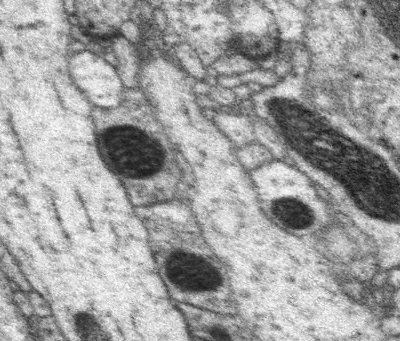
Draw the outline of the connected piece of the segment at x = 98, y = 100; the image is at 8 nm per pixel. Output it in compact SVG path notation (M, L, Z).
M91 51L73 53L69 57L69 71L75 85L95 107L113 109L121 101L127 103L130 100L115 69L101 55Z

